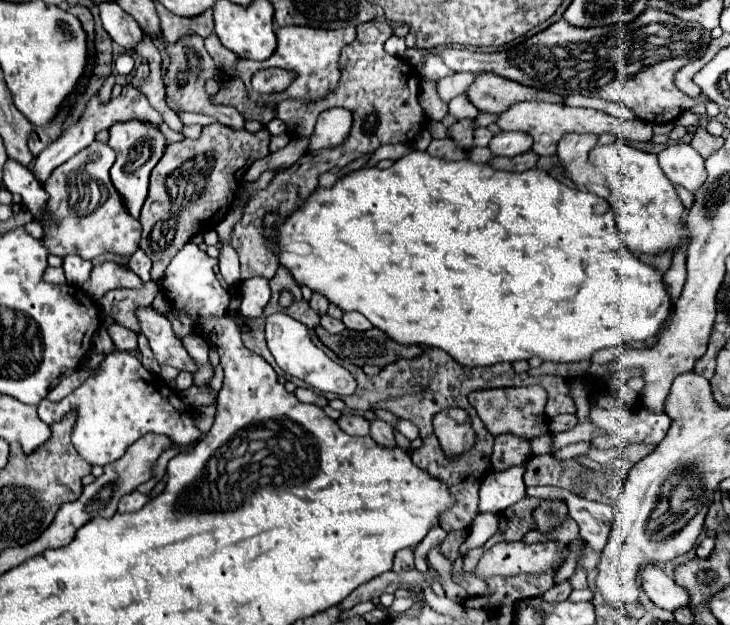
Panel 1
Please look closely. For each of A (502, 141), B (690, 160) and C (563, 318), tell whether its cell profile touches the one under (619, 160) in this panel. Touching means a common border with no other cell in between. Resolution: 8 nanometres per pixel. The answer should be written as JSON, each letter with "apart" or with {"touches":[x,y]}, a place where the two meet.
{"A":"apart","B":{"touches":[662,170]},"C":{"touches":[620,230]}}

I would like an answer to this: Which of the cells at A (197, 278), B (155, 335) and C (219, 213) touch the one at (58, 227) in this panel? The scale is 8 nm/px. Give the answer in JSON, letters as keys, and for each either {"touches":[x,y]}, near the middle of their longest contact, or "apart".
{"A":"apart","B":"apart","C":{"touches":[141,232]}}

